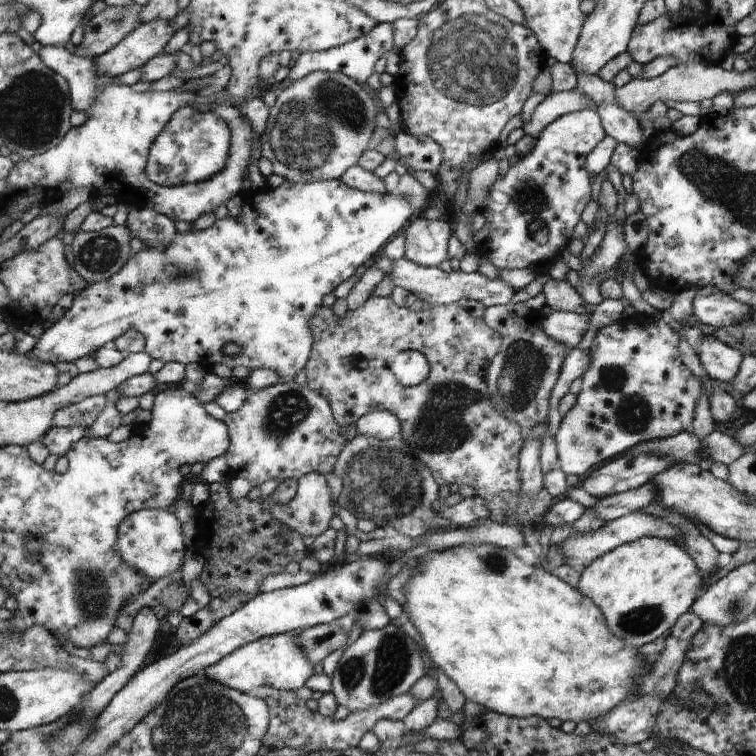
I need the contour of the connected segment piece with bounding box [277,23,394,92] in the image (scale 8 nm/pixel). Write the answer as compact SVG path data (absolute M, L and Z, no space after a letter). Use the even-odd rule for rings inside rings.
M378 23L377 26L368 35L356 38L356 40L346 43L337 49L330 51L321 51L318 53L302 53L296 62L290 67L289 76L280 84L280 92L295 81L301 80L315 71L323 71L328 73L346 74L349 78L364 84L368 78L375 72L374 67L376 62L392 50L394 37L394 28L392 23Z

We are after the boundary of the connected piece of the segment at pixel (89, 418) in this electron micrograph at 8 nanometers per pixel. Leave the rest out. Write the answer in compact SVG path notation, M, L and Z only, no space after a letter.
M94 396L79 404L59 409L53 418L54 427L82 426L86 431L92 427L105 406L105 396Z

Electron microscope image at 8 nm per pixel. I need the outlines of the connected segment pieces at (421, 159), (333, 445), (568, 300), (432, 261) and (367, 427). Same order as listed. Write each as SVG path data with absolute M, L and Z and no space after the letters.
M403 130L395 136L395 150L398 151L397 162L412 170L436 174L440 168L441 147L433 139L414 137Z
M281 381L254 392L237 412L226 413L223 422L227 424L232 439L229 451L224 454L230 476L245 478L254 487L271 479L296 480L308 472L321 472L320 464L332 464L345 448L346 440L333 418L332 404L307 382Z
M550 279L544 284L544 298L546 309L553 311L569 311L574 313L586 313L585 302L575 288L568 281L556 281Z
M422 215L412 222L406 228L405 236L405 258L413 264L422 267L440 267L447 259L449 259L448 242L453 236L453 225L444 222L444 220L430 221L426 220Z
M374 410L356 422L357 434L390 441L401 435L401 423L389 411Z

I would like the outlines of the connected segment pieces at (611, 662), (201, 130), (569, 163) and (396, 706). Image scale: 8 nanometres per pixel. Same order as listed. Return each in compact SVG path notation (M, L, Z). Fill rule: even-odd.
M488 544L463 545L449 548L446 551L431 552L420 561L421 569L417 569L416 566L408 586L396 593L398 600L401 596L404 596L405 600L407 598L405 604L400 604L404 612L403 620L410 617L415 627L416 640L421 643L424 650L428 651L427 654L430 655L432 661L460 688L466 699L480 704L483 710L517 718L537 717L546 721L556 718L562 723L568 720L577 724L581 721L597 720L616 708L620 702L624 702L628 694L628 686L632 685L636 678L642 676L640 672L642 658L640 658L638 648L625 644L610 631L608 620L598 604L582 594L578 588L572 588L554 574L550 574L543 568L524 563L513 554L512 550Z
M188 106L178 109L160 136L151 143L148 159L149 178L158 185L172 187L208 181L225 169L230 154L232 130L211 111L196 111Z
M583 109L582 111L567 113L565 116L554 120L537 136L537 146L529 154L515 157L515 159L511 160L508 172L502 178L499 176L495 184L491 187L489 196L485 201L485 208L481 212L486 217L487 222L490 222L490 228L492 228L492 232L484 240L490 252L487 256L483 256L483 258L487 259L498 270L533 267L532 270L538 273L539 266L542 266L545 268L543 273L549 272L549 269L560 261L562 254L566 254L566 250L570 251L570 242L574 240L574 234L578 234L578 226L582 226L582 214L586 214L586 206L590 206L590 202L596 200L598 178L594 174L589 174L588 170L586 170L586 162L589 154L597 149L606 139L606 136L605 126L601 123L600 116L593 109Z
M262 686L252 692L254 696L263 699L269 706L269 730L267 731L264 745L269 749L282 749L293 747L304 748L308 752L322 750L344 751L355 748L360 743L361 737L372 731L375 723L381 719L403 721L420 703L409 691L408 693L394 696L376 707L370 707L364 711L350 711L344 720L336 720L333 717L324 717L319 712L308 710L306 701L298 698L294 691L281 690L272 686Z

